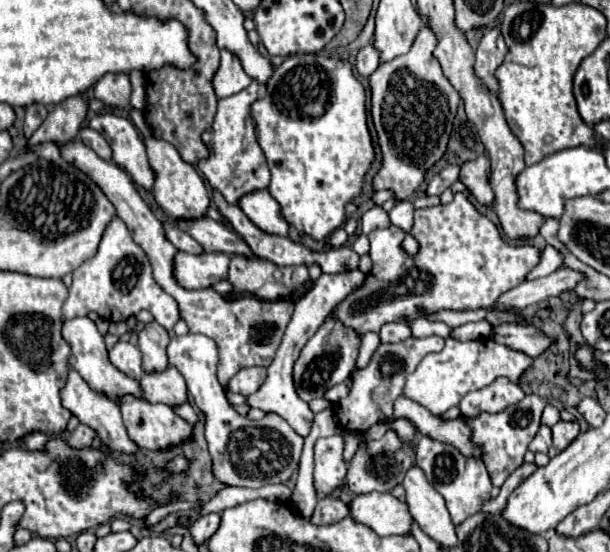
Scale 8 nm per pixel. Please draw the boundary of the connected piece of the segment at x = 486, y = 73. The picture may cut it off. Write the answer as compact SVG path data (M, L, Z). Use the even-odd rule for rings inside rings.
M488 29L482 35L482 41L476 49L476 65L474 73L480 77L480 81L486 85L490 93L498 91L498 81L496 81L496 67L504 61L504 55L508 53L508 47L502 39L500 29Z

